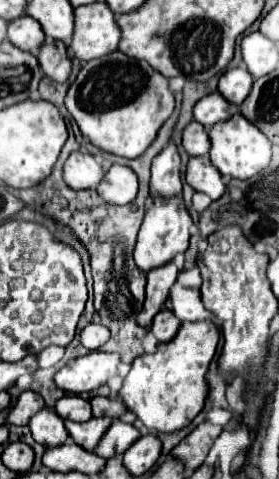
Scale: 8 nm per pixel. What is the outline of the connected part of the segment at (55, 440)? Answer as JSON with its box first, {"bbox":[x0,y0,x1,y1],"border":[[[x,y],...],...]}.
{"bbox":[28,410,68,448],"border":[[[40,410],[36,416],[32,416],[28,426],[32,430],[34,440],[46,448],[56,448],[58,444],[64,444],[68,440],[64,420],[54,412]]]}

